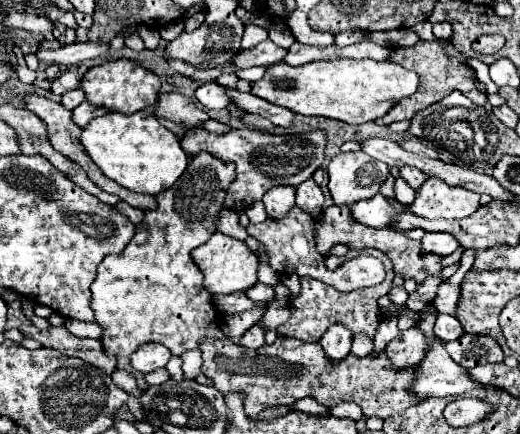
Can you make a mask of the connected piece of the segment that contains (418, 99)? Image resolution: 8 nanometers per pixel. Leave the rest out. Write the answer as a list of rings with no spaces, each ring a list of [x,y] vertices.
[[[419,40],[415,46],[411,48],[393,48],[393,54],[389,56],[389,60],[401,64],[403,68],[409,68],[409,70],[415,70],[419,74],[419,86],[415,94],[407,96],[407,100],[401,100],[399,104],[395,104],[395,108],[391,108],[391,112],[387,112],[387,116],[375,120],[375,124],[391,124],[391,122],[397,122],[397,120],[411,120],[411,116],[415,116],[415,112],[435,104],[437,100],[445,98],[449,92],[453,90],[459,90],[463,92],[473,104],[475,100],[487,100],[487,94],[479,92],[477,86],[475,86],[475,70],[469,68],[465,62],[457,60],[457,58],[451,58],[445,54],[445,48],[433,40],[433,42],[425,42],[425,40]]]

